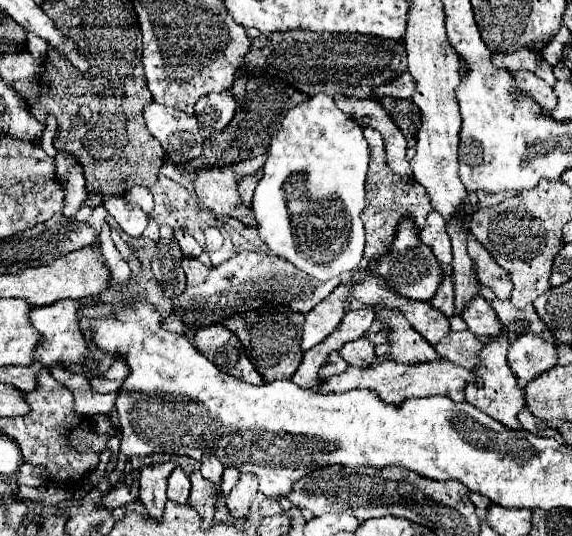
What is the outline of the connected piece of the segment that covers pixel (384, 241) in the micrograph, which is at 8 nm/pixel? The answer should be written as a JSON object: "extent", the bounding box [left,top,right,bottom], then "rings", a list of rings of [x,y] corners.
{"extent":[361,126,433,262],"rings":[[[363,126],[363,136],[369,144],[369,170],[367,170],[367,182],[365,182],[367,206],[361,212],[361,220],[363,220],[366,240],[363,258],[365,262],[369,262],[378,254],[391,251],[391,243],[403,218],[413,218],[413,222],[419,224],[417,230],[421,232],[425,226],[425,218],[433,210],[433,206],[426,189],[413,177],[403,178],[387,166],[381,134],[373,130],[371,126]]]}

